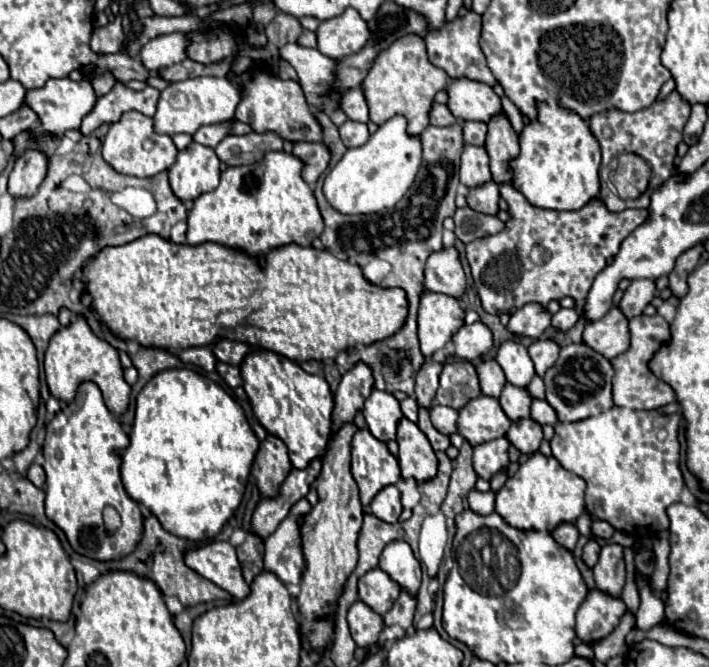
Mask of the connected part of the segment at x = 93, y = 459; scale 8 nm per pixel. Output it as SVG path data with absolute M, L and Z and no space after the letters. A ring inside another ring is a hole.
M86 382L78 388L78 394L74 398L78 404L68 404L64 406L64 410L48 424L46 428L46 440L42 446L42 454L46 458L44 462L44 470L46 470L46 484L44 484L44 492L46 492L46 516L48 520L52 520L68 538L70 546L88 558L94 560L118 560L128 556L136 544L142 538L142 512L140 512L140 504L134 502L120 480L120 464L122 458L118 454L118 450L126 450L128 448L128 434L122 430L120 422L112 416L112 412L106 408L104 398L100 388L94 382ZM106 506L114 506L116 512L122 518L122 526L116 532L108 532L102 520L102 510Z

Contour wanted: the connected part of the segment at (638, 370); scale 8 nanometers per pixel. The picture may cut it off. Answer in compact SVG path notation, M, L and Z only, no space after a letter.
M636 316L630 318L628 322L628 330L630 330L630 348L624 354L618 354L616 358L610 360L612 368L614 368L614 376L612 376L612 398L614 398L614 406L616 408L628 408L628 410L656 410L660 406L666 406L670 402L674 402L674 390L658 380L650 370L648 370L648 360L652 358L652 354L658 350L658 346L662 342L666 342L670 338L670 324L660 316Z

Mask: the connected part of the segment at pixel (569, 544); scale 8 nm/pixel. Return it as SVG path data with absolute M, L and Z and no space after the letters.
M562 522L562 524L558 524L558 526L552 530L552 536L554 536L554 540L556 540L558 544L562 544L564 548L574 550L574 546L576 546L576 542L578 542L578 538L580 538L580 532L578 532L578 528L576 528L574 524Z

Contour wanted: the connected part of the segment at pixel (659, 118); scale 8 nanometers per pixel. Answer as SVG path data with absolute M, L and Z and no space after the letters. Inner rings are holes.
M672 92L666 100L662 102L654 102L650 108L638 110L638 112L620 112L620 110L606 110L600 114L594 114L588 120L588 126L594 134L594 138L598 140L600 148L602 148L602 190L600 190L600 198L606 204L606 208L610 212L622 212L626 208L648 208L650 204L650 196L656 188L660 188L674 172L674 158L676 158L676 146L682 140L682 128L686 124L690 116L690 104L686 104L684 100L678 100L678 92ZM622 152L634 152L634 154L642 154L642 158L650 164L652 168L652 180L650 180L650 188L636 200L622 200L618 196L614 196L612 190L608 190L608 178L606 178L606 170L610 166L610 162L622 154Z

